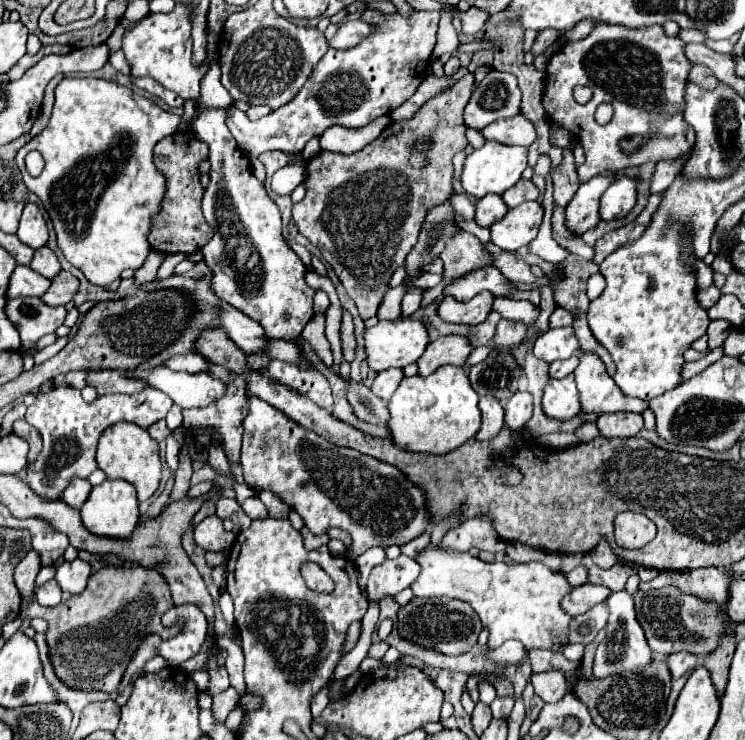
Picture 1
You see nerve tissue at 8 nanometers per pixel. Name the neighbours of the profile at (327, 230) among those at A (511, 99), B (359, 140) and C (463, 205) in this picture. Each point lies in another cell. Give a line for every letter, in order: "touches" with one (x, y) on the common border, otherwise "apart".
A: touches (465, 106)
B: touches (357, 150)
C: touches (452, 187)

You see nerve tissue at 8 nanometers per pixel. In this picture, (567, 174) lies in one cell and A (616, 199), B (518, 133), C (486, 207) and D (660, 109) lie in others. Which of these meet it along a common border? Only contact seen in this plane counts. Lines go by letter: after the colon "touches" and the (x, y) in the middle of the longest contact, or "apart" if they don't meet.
A: apart
B: apart
C: apart
D: touches (578, 175)

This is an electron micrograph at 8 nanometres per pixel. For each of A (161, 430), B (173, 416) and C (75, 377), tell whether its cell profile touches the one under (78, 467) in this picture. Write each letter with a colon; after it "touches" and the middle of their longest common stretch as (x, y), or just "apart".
A: touches (155, 422)
B: touches (168, 410)
C: touches (67, 386)

